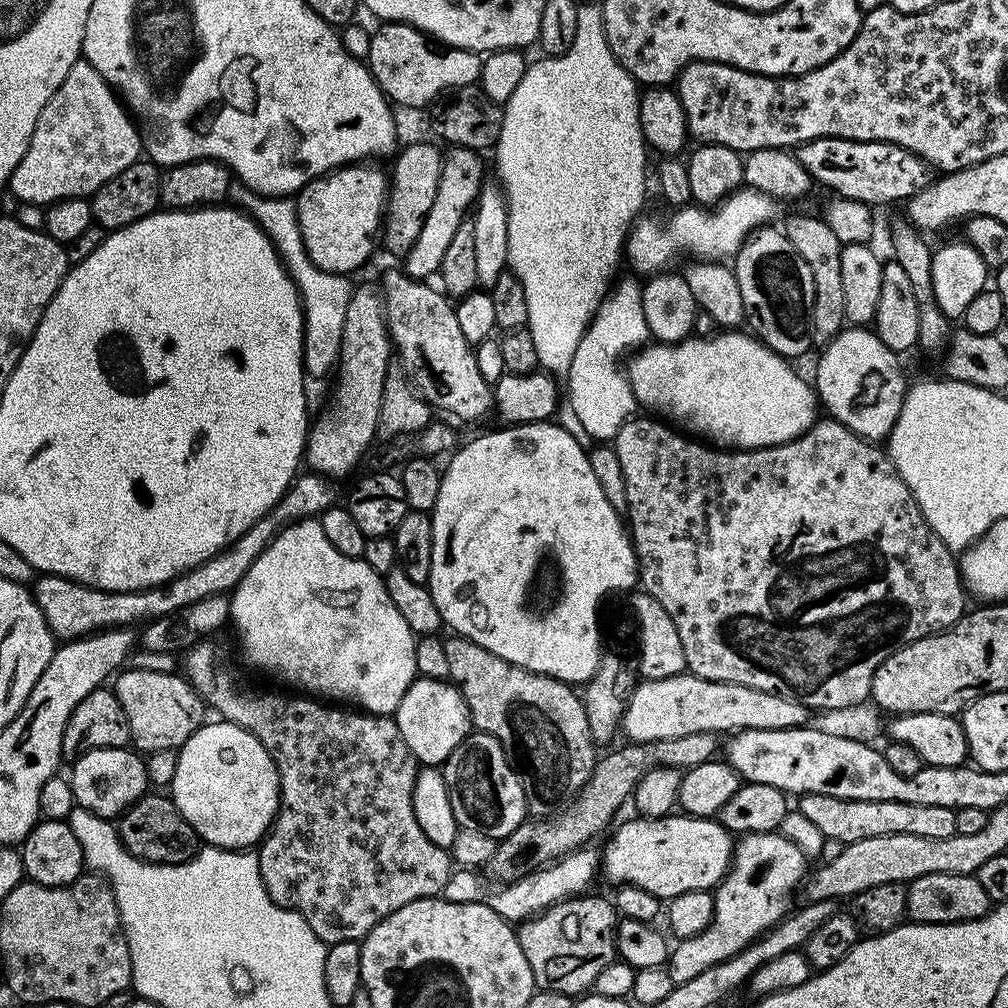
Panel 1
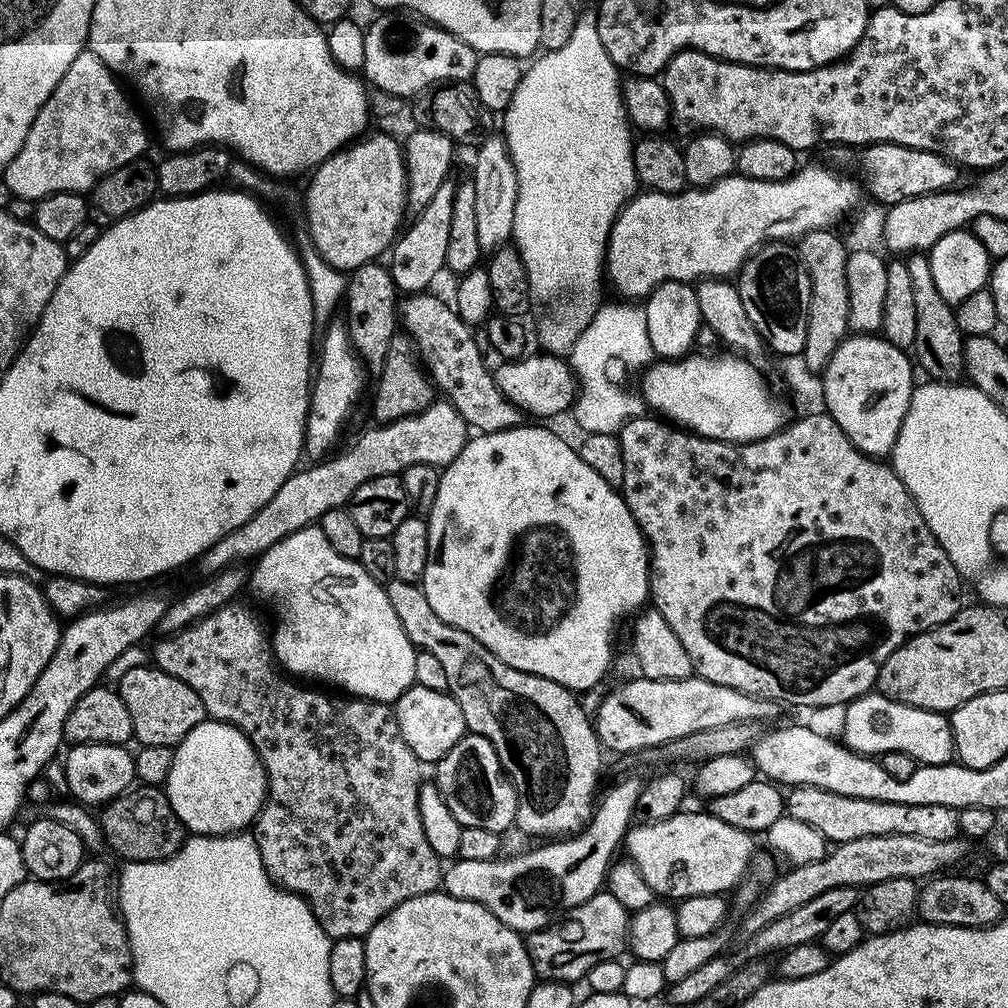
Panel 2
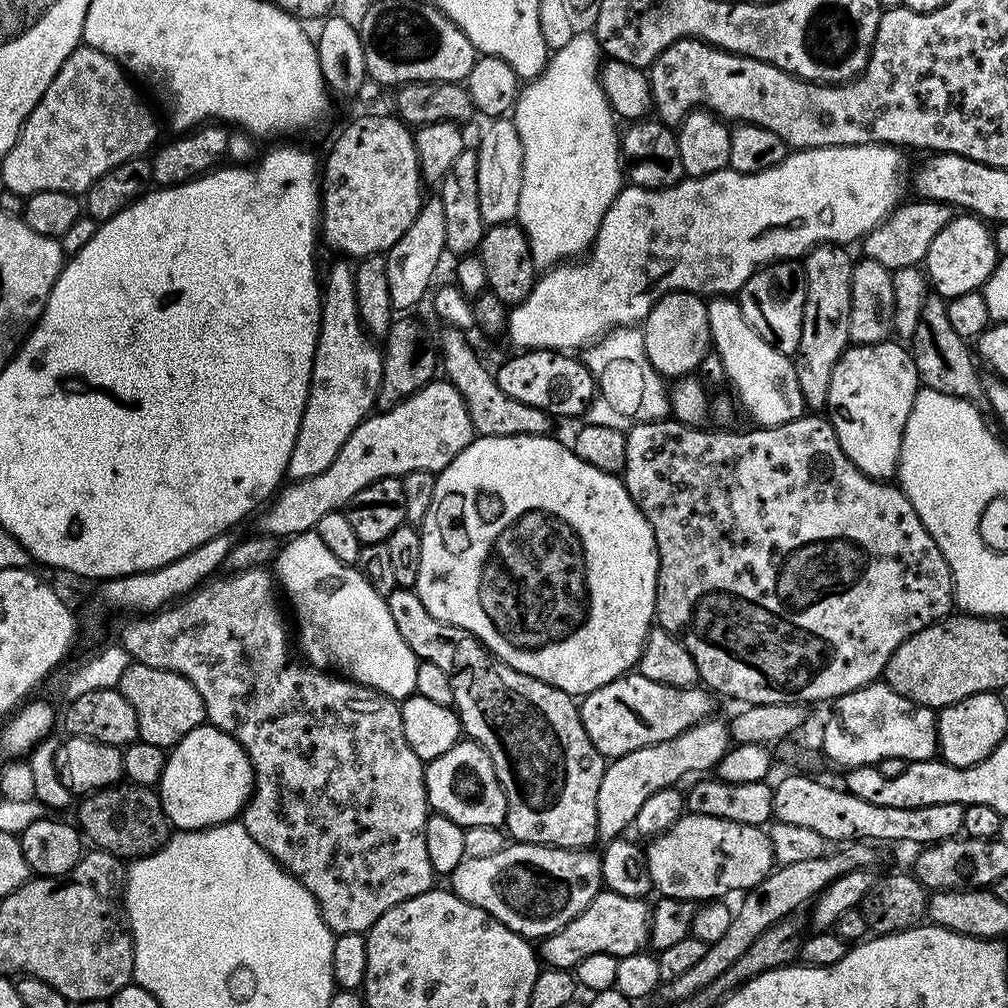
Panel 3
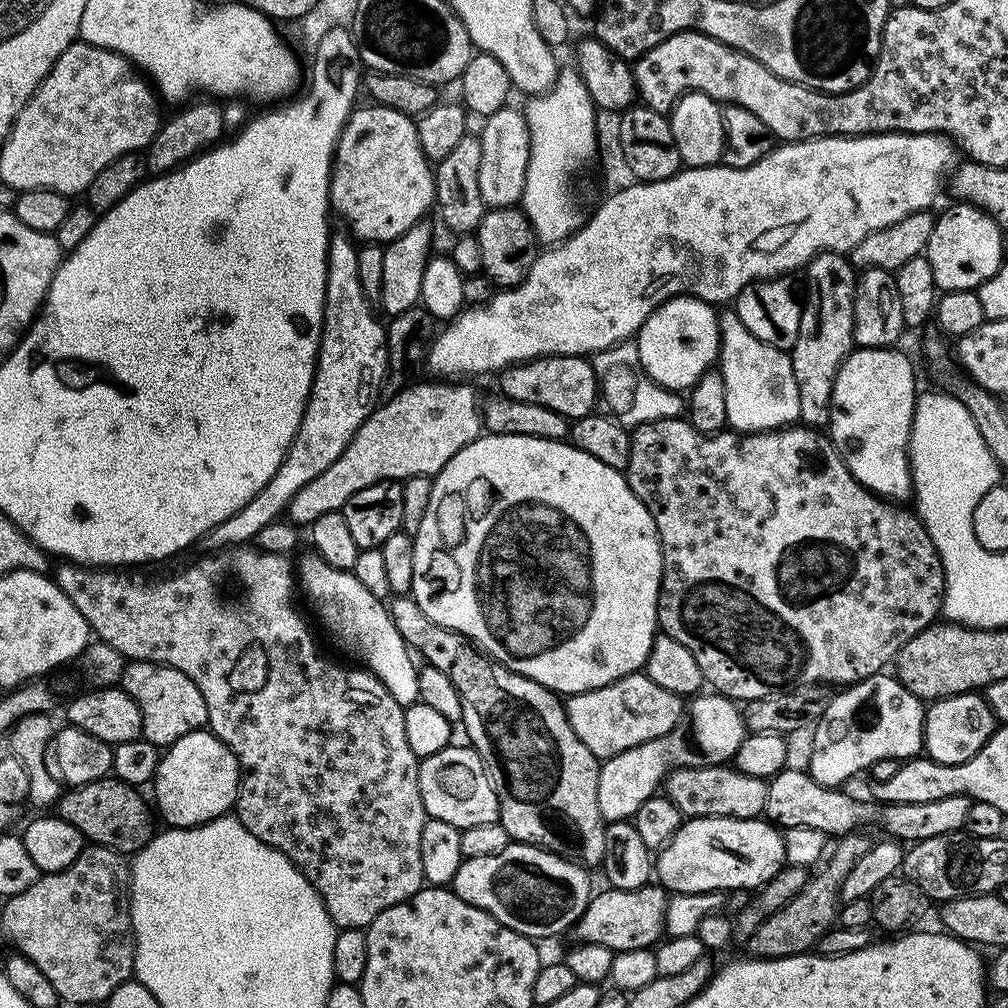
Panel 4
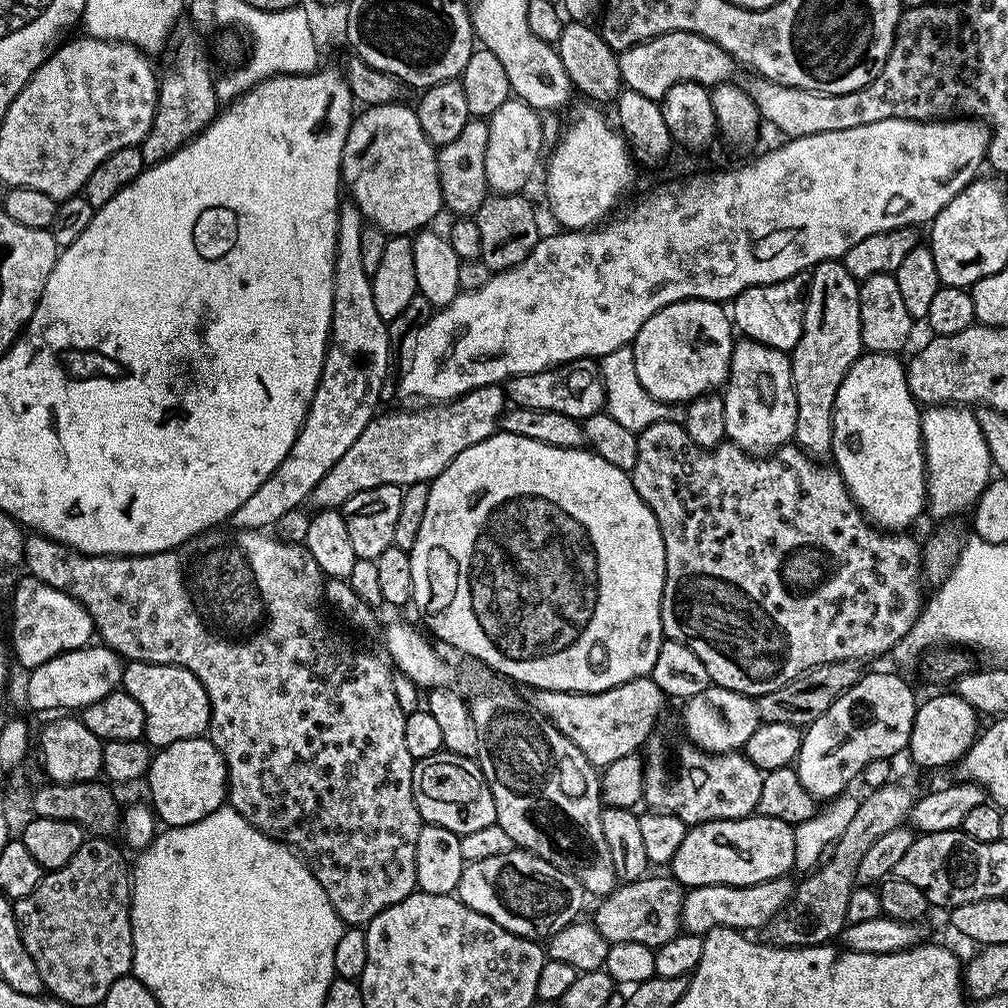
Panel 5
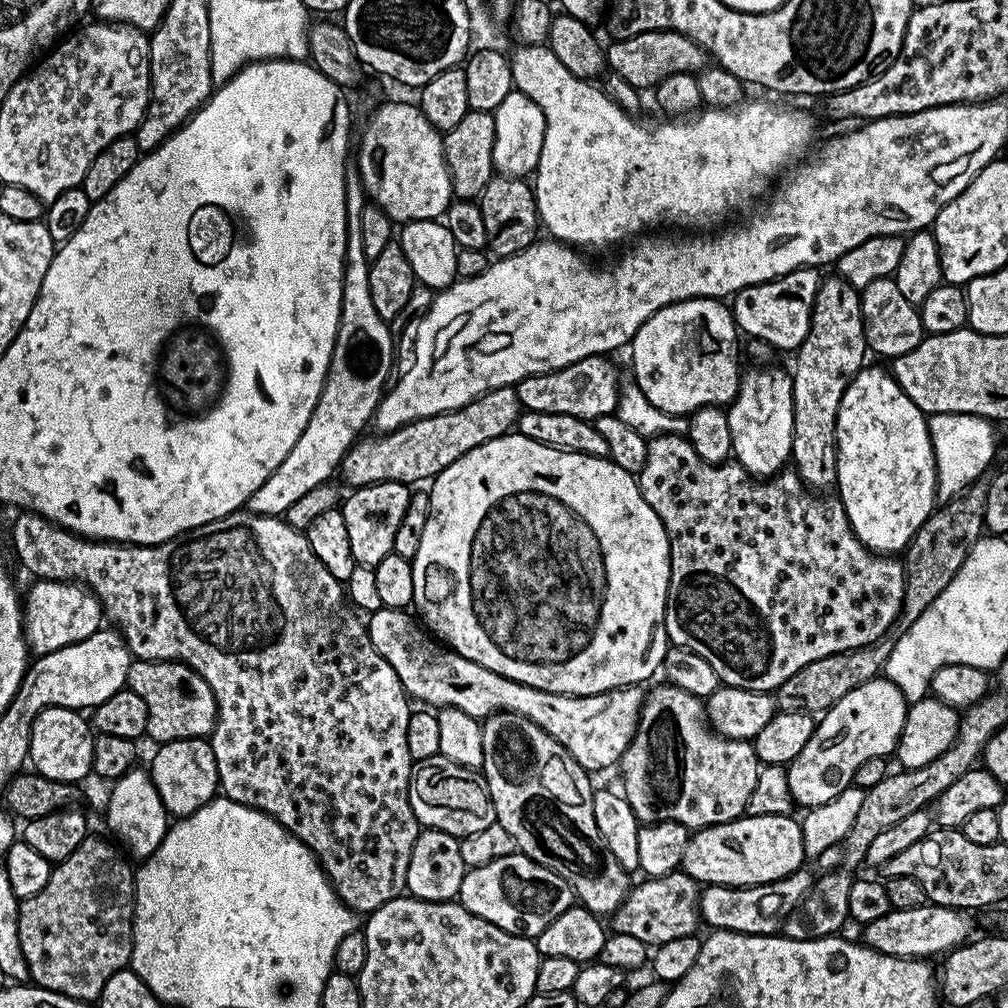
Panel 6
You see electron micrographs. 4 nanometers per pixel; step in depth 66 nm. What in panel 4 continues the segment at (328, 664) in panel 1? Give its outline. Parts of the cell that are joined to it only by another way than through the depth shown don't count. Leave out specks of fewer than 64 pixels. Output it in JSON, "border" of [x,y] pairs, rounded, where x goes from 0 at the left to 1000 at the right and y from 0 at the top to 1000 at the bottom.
{"border":[[[306,550],[296,560],[296,579],[301,590],[303,587],[310,594],[310,603],[322,625],[329,631],[337,631],[338,637],[358,655],[354,656],[381,678],[396,698],[404,700],[416,695],[415,663],[409,660],[410,648],[401,638],[399,629],[395,629],[382,596],[371,593],[348,565],[335,565],[313,550]]]}

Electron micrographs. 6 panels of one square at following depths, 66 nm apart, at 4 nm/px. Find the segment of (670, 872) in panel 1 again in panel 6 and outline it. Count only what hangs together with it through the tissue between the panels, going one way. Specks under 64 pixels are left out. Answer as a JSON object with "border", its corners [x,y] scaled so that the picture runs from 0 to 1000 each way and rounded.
{"border":[[[737,809],[719,817],[709,817],[703,821],[688,824],[683,831],[677,863],[685,867],[691,877],[723,877],[726,881],[739,881],[742,877],[759,877],[772,871],[780,871],[788,863],[799,860],[795,814],[789,809],[744,810]]]}

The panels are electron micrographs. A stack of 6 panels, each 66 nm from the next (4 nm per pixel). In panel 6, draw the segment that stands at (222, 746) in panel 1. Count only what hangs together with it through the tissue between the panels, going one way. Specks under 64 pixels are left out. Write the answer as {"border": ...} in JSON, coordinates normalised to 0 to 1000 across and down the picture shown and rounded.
{"border":[[[205,733],[168,734],[156,742],[159,743],[151,750],[149,769],[168,811],[188,810],[207,798],[209,794],[215,793],[218,781],[216,760],[212,756],[210,739]]]}

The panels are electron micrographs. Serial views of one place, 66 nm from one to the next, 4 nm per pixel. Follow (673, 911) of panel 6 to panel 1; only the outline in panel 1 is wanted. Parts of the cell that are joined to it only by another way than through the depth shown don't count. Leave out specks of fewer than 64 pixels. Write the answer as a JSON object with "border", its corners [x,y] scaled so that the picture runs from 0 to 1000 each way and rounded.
{"border":[[[576,887],[568,892],[560,893],[515,918],[512,930],[518,938],[518,946],[522,946],[522,954],[526,954],[533,981],[562,986],[568,990],[574,989],[582,985],[590,977],[593,966],[597,966],[597,962],[601,962],[601,958],[605,958],[612,951],[613,906],[606,892],[598,893],[595,889],[587,888]]]}

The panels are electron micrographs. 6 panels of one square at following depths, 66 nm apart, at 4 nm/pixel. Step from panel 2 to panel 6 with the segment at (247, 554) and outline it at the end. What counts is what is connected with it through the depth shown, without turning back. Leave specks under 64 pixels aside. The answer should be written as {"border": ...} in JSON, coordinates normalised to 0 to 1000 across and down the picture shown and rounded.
{"border":[[[511,384],[491,385],[454,407],[412,417],[390,429],[370,432],[370,437],[358,435],[341,452],[340,479],[345,479],[346,485],[352,486],[375,478],[413,482],[416,476],[428,477],[436,468],[442,466],[446,458],[454,458],[458,450],[466,450],[470,442],[478,442],[490,435],[505,432],[517,412]]]}

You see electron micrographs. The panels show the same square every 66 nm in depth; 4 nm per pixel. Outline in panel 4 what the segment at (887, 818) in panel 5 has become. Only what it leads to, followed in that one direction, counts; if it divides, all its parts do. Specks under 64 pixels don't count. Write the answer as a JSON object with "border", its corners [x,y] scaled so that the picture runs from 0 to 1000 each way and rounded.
{"border":[[[856,824],[841,825],[828,834],[829,842],[816,854],[813,866],[803,868],[797,883],[784,895],[780,895],[768,907],[758,913],[740,931],[741,947],[752,952],[771,952],[785,948],[797,948],[805,945],[813,938],[815,927],[819,927],[830,916],[833,908],[833,880],[839,875],[839,867],[843,867],[847,855],[859,847],[863,833],[857,830]]]}

